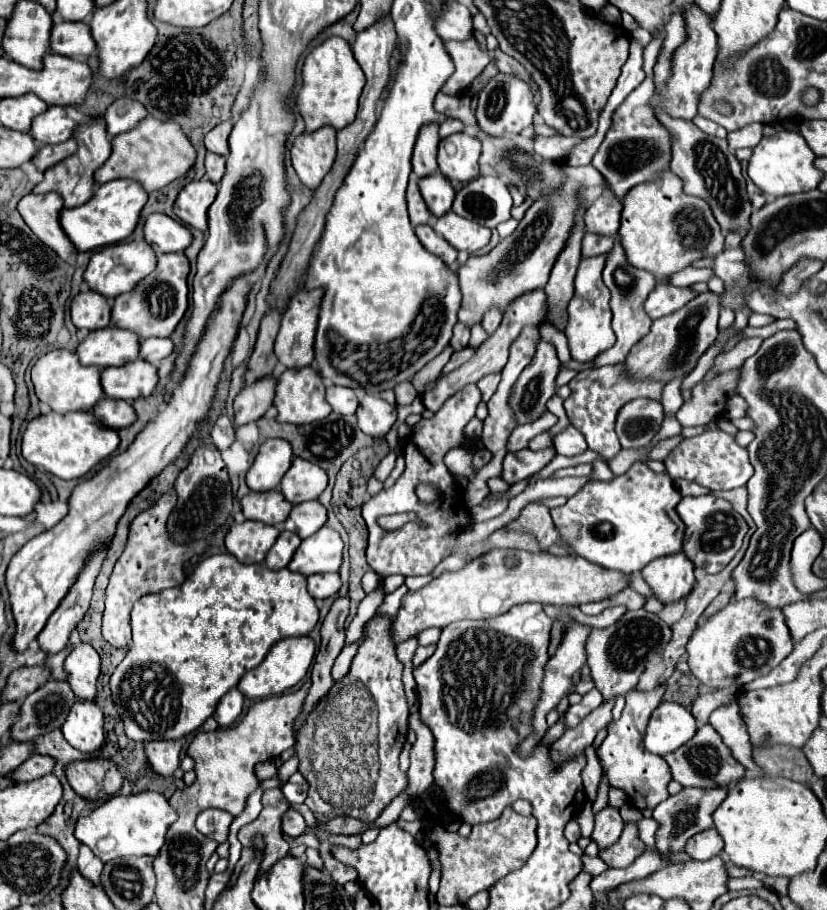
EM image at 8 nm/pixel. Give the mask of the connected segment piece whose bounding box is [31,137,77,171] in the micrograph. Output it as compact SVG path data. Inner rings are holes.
M71 137L69 141L65 141L65 143L59 143L59 145L41 145L39 151L37 151L37 155L31 159L31 163L33 163L39 171L45 171L45 169L49 169L51 165L63 161L67 155L75 153L75 147L77 147L77 143L75 143L73 137Z

